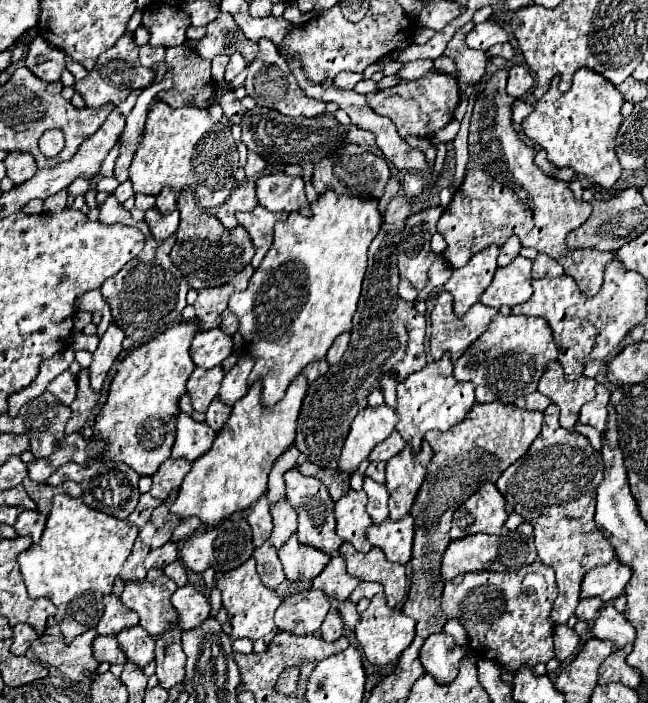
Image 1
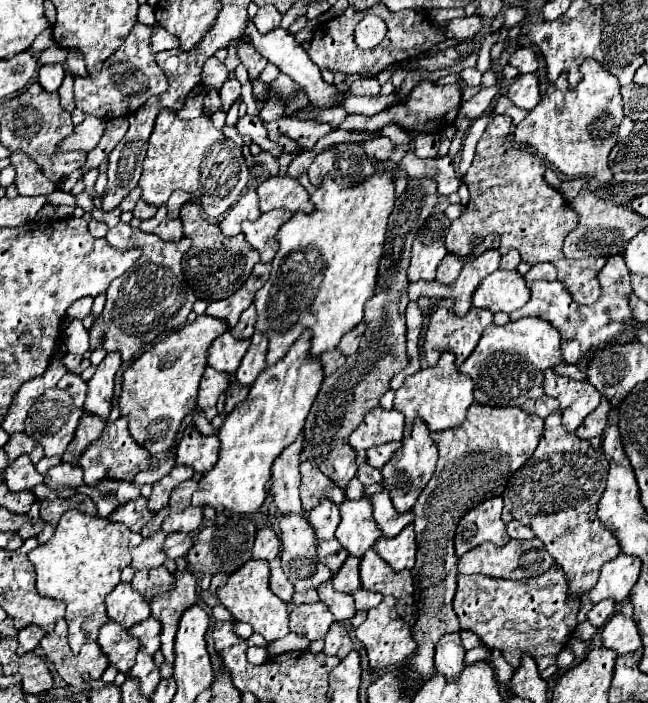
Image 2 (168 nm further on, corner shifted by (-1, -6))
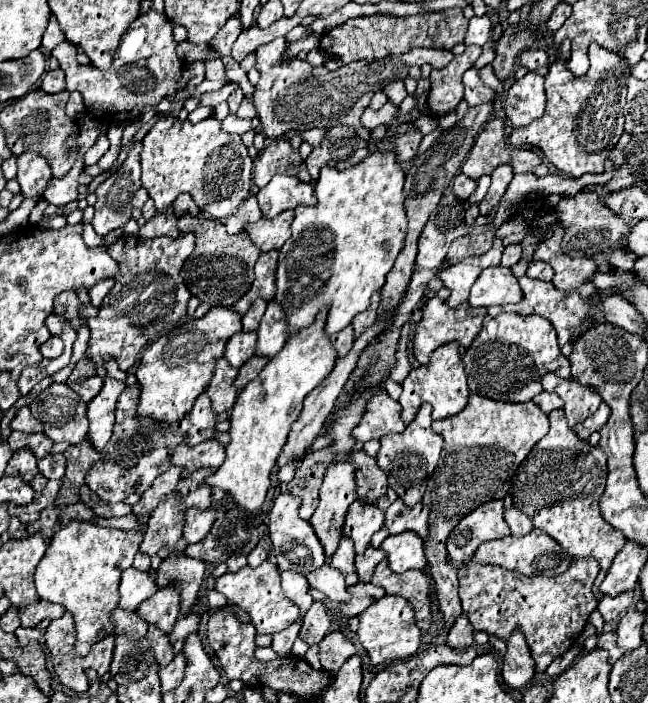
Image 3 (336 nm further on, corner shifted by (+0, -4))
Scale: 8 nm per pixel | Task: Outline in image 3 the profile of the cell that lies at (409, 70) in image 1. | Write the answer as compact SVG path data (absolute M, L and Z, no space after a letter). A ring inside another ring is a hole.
M468 69L462 77L464 81L464 87L466 87L466 93L464 93L464 99L468 101L468 105L478 105L478 103L486 103L486 101L492 101L496 97L494 89L490 87L484 87L484 83L480 81L480 71L478 69Z

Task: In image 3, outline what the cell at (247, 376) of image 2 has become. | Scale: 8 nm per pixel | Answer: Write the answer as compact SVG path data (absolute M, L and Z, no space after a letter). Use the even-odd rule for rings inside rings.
M274 301L268 303L268 309L260 321L258 327L258 347L256 347L256 355L264 355L268 359L272 359L288 341L290 333L288 333L288 325L286 325L286 313L282 313L282 309L278 309L278 305L274 305Z

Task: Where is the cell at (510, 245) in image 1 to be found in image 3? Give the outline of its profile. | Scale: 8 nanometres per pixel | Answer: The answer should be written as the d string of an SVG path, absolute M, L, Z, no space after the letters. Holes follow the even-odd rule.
M508 245L506 249L504 249L504 255L502 255L502 267L512 267L514 263L518 263L518 259L520 259L520 255L522 255L522 247L520 245Z

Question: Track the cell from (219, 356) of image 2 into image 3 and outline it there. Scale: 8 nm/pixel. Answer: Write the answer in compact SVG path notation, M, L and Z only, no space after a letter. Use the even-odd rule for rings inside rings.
M238 333L234 335L228 345L224 357L230 361L232 367L242 367L256 351L256 333Z

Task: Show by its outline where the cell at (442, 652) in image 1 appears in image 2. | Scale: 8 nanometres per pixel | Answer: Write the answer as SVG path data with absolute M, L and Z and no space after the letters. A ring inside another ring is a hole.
M459 633L443 635L435 647L435 671L445 675L447 681L455 681L459 679L465 667L463 659L465 659L465 649L461 647Z

